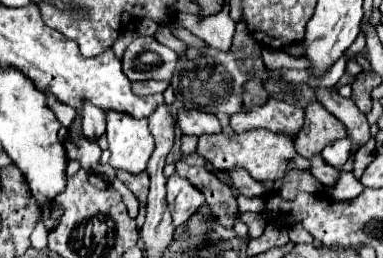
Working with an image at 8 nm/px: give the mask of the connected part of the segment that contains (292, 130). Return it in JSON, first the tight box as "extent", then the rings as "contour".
{"extent":[230,103,304,139],"contour":[[[264,103],[262,107],[254,107],[250,111],[242,109],[238,115],[230,117],[230,123],[236,133],[268,129],[296,139],[304,125],[304,109],[296,103]]]}

